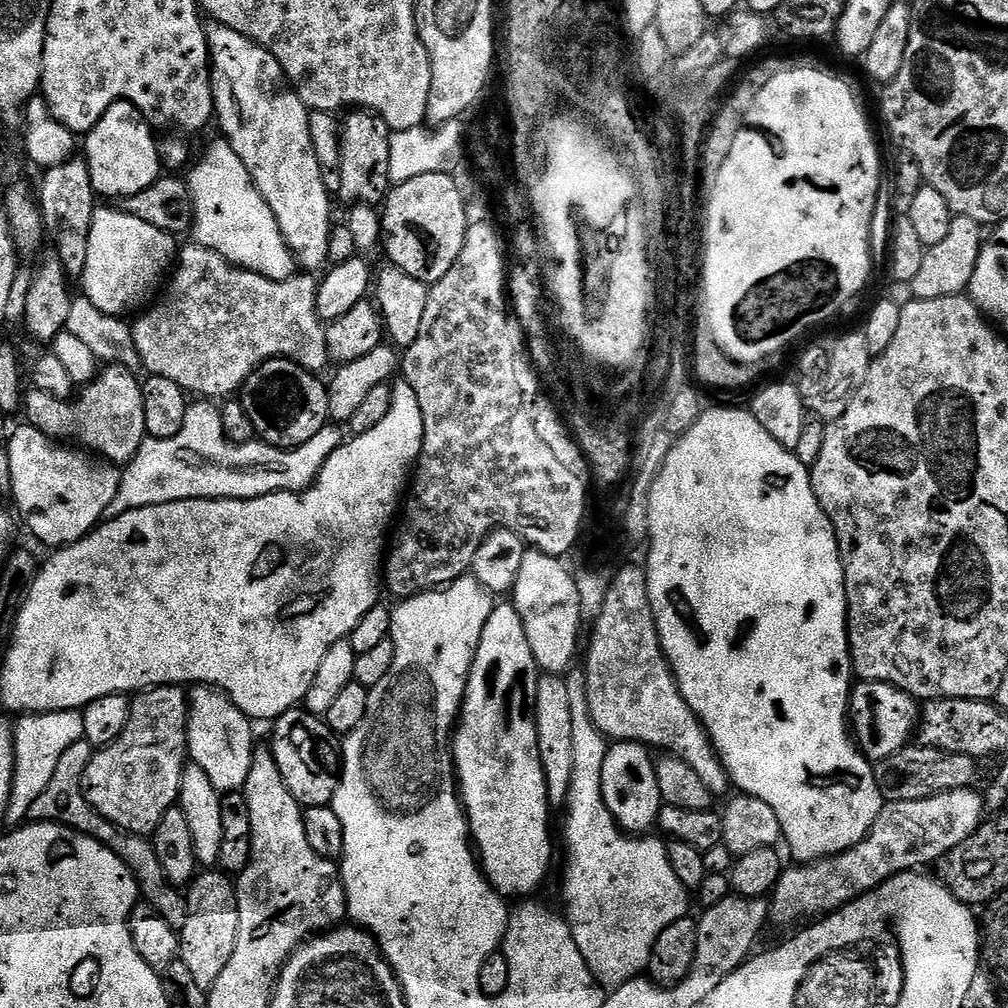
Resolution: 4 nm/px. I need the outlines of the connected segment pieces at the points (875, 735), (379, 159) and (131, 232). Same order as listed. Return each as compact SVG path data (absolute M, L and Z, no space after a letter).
M860 680L848 697L850 731L864 757L873 762L890 758L890 754L909 747L911 740L908 739L911 736L913 739L918 732L920 710L916 697L886 682Z
M352 110L345 116L348 117L343 117L340 125L340 173L342 174L342 182L338 193L339 199L344 199L348 206L358 204L379 205L393 187L390 178L390 138L393 131L386 126L386 122L382 122L380 116L375 116L372 112Z
M97 207L86 250L83 295L102 314L127 317L127 312L143 309L161 291L177 256L178 240L169 232L149 226L147 222L142 222L142 218L134 218L120 211L119 207Z

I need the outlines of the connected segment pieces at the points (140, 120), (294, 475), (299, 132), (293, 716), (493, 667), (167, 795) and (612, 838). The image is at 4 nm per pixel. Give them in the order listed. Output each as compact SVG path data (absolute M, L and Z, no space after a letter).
M128 100L112 104L106 114L91 132L87 133L82 144L83 159L88 161L90 182L97 197L116 196L123 198L146 190L162 174L160 155L156 149L156 138L152 127L137 108Z
M208 402L189 403L186 410L186 422L178 434L169 440L145 439L138 454L128 464L123 465L118 486L118 508L120 512L129 512L145 508L151 504L165 504L175 500L253 500L259 496L269 496L275 492L295 492L312 487L320 476L320 466L344 443L345 433L336 426L318 430L310 442L297 448L275 448L259 439L248 444L235 444L225 436L219 422L214 423L214 408Z
M209 23L206 31L215 123L217 125L220 123L220 128L224 131L221 132L223 139L227 140L234 154L242 158L242 166L246 166L250 178L256 184L258 194L262 194L266 206L270 206L280 227L282 238L288 249L292 251L295 263L299 267L301 264L304 267L301 269L305 273L319 273L328 264L330 234L334 227L333 197L324 184L324 175L314 154L314 142L310 142L308 125L310 109L303 104L292 85L288 83L282 66L278 66L274 54L270 54L250 38L238 34L238 30L230 30L230 26L225 24Z
M297 706L283 712L271 725L274 762L278 762L278 774L286 782L286 790L304 808L327 808L332 803L342 768L342 756L338 751L337 733L331 732L321 717Z
M497 603L482 630L472 669L468 671L468 687L464 689L451 745L458 791L468 818L470 840L478 853L479 867L489 884L504 898L531 897L528 895L543 882L552 864L552 836L548 833L548 787L542 770L542 758L538 754L536 729L536 691L540 677L530 642L526 642L526 630L518 610L511 603Z
M165 684L133 695L131 701L130 718L126 722L126 730L122 730L120 737L112 744L107 744L106 747L93 751L90 758L90 766L86 766L86 774L82 778L80 789L84 791L86 802L90 802L90 806L94 806L94 810L98 810L98 814L102 814L102 818L106 818L114 826L118 826L122 830L148 838L151 837L156 827L162 822L162 814L166 814L166 810L174 807L180 799L180 783L182 782L182 774L184 773L186 757L188 756L188 692L183 687L175 684Z
M569 671L566 679L570 690L574 741L574 770L570 777L570 790L566 801L568 813L564 816L564 852L568 855L568 865L564 868L564 904L568 907L566 919L572 929L574 942L578 942L578 950L582 950L582 958L586 958L588 972L594 974L601 988L611 990L637 979L647 969L654 942L658 942L658 934L662 934L666 926L689 915L690 892L674 875L663 839L644 840L648 838L626 834L610 814L602 798L602 762L606 762L610 740L601 734L598 726L594 726L594 718L590 718L583 671Z

